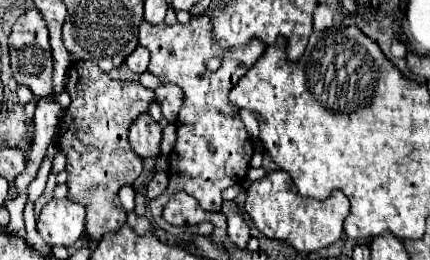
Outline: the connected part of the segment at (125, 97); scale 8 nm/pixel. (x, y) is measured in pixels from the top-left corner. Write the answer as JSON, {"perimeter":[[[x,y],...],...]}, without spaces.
{"perimeter":[[[75,61],[69,67],[65,91],[71,95],[71,105],[61,119],[57,147],[67,153],[67,197],[83,203],[87,209],[85,233],[91,235],[93,241],[99,241],[101,235],[117,231],[125,223],[127,213],[117,191],[121,185],[133,185],[143,169],[143,159],[127,141],[129,123],[149,109],[149,103],[155,101],[155,93],[147,91],[139,81],[115,81],[95,63],[87,61]]]}

